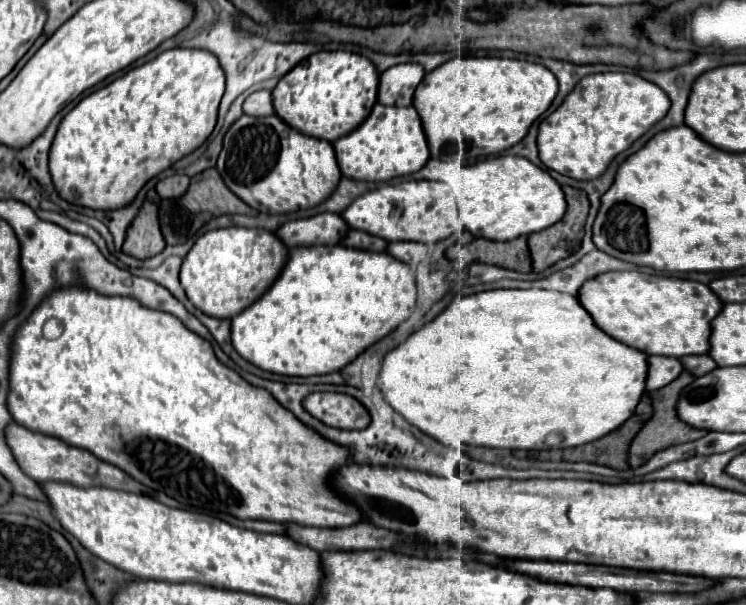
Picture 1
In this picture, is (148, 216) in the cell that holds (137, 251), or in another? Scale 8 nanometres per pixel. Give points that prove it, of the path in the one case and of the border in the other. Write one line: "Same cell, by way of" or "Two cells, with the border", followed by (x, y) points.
Same cell, by way of (142, 234)

